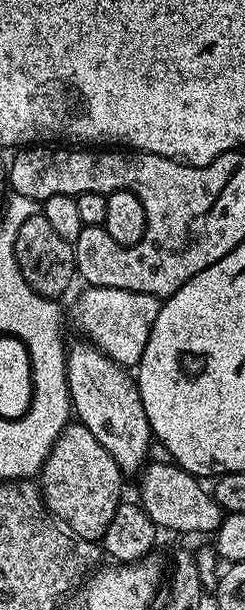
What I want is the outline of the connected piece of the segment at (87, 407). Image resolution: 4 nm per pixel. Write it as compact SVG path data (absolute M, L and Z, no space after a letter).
M88 341L78 342L68 346L65 358L69 397L73 401L76 420L107 447L122 474L136 474L146 464L145 452L151 442L151 430L134 374Z

